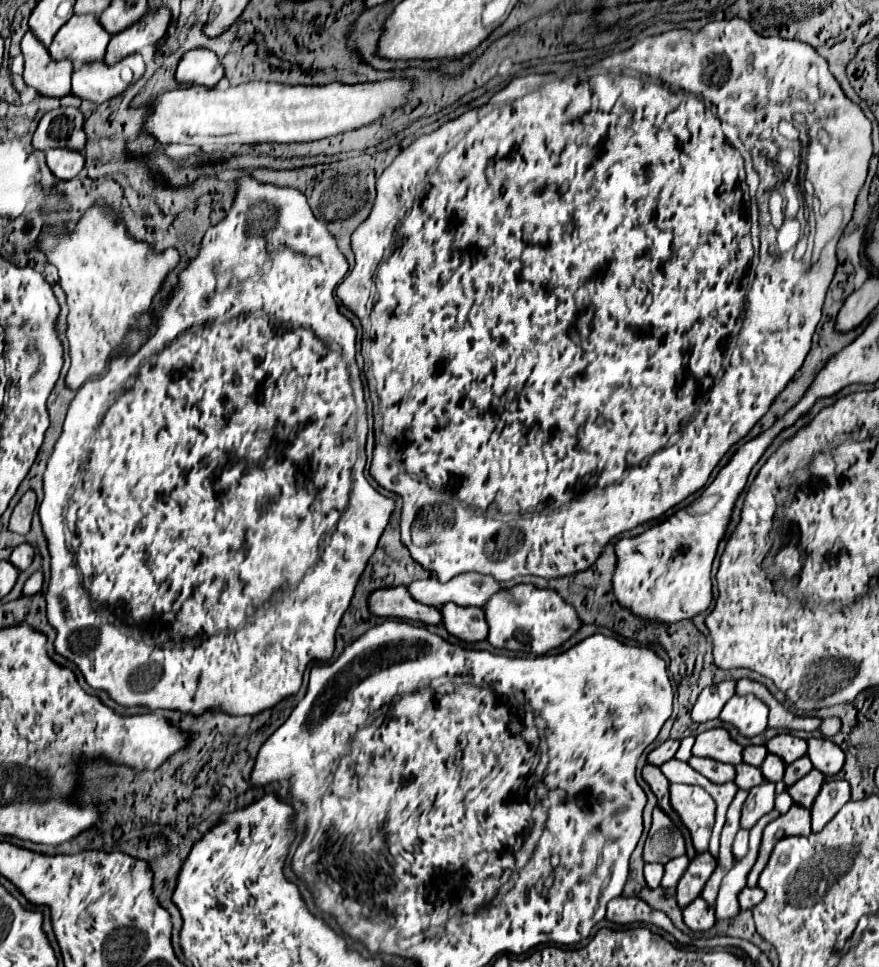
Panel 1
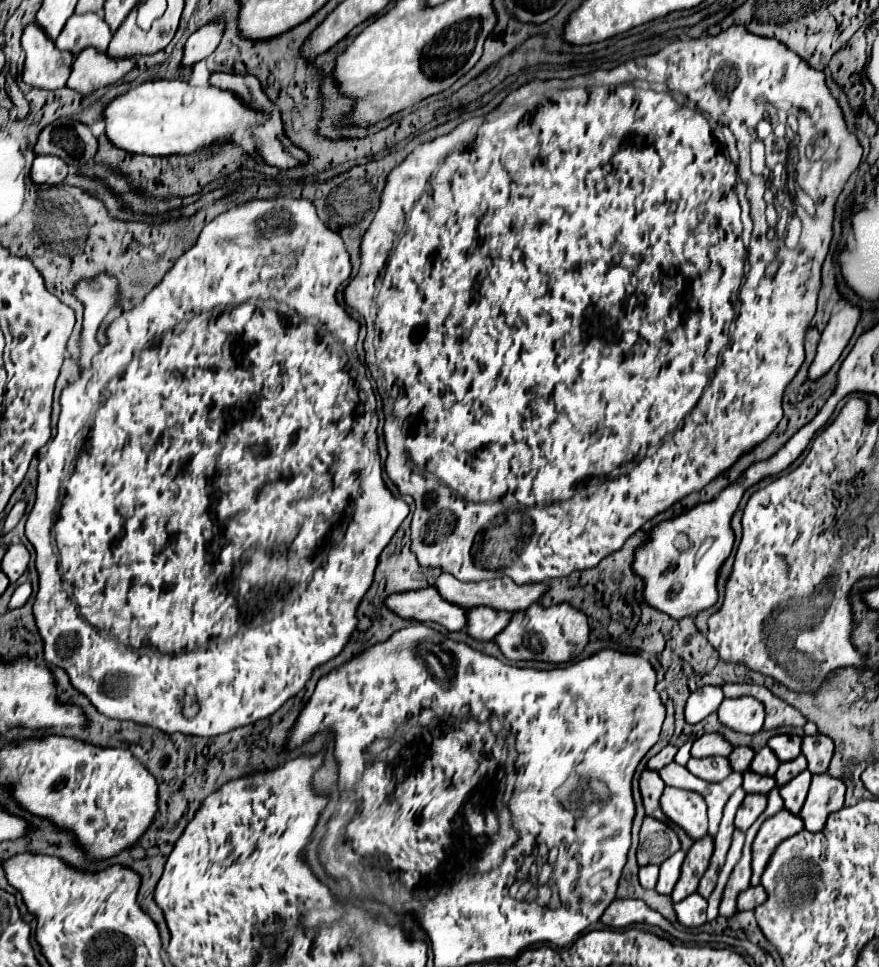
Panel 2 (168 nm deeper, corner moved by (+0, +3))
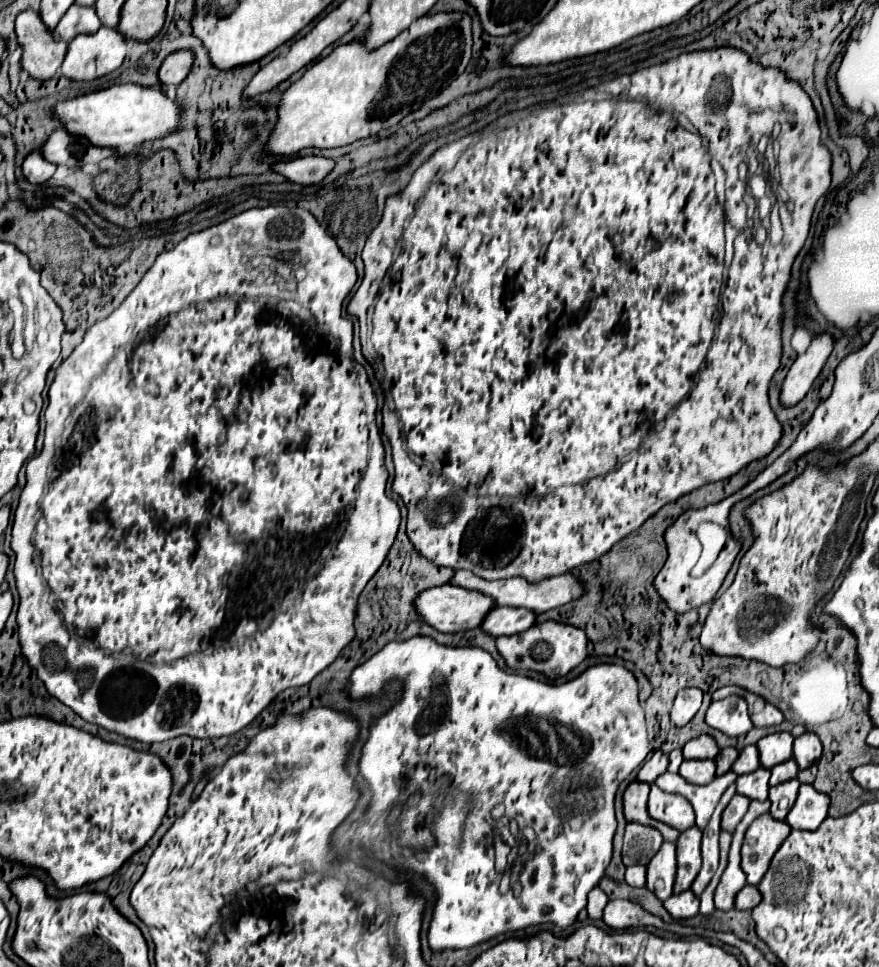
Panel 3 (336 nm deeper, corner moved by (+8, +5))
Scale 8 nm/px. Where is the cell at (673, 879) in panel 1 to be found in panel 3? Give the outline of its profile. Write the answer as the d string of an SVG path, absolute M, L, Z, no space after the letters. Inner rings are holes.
M664 843L648 863L646 889L650 889L660 901L666 901L672 895L674 875L676 875L676 845Z

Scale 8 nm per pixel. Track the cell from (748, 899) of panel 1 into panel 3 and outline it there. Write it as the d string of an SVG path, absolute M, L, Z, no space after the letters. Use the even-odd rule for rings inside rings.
M746 885L738 895L736 895L736 909L754 909L762 901L762 895L756 887Z

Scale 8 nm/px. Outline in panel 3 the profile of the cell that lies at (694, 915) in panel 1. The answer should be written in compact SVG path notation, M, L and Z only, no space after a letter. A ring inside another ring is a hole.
M684 891L684 893L668 897L664 901L664 907L674 919L688 919L698 913L698 903L700 901L692 891Z

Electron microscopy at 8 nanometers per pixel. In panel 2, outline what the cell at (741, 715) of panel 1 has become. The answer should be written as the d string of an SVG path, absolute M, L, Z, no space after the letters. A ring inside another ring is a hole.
M754 697L724 699L720 705L720 721L738 733L758 733L764 723L764 705Z

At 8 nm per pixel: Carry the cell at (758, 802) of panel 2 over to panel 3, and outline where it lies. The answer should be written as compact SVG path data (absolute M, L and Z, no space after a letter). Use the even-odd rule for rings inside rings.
M736 793L736 795L732 797L732 801L728 803L728 807L724 809L724 813L722 813L722 829L732 833L732 831L736 829L736 825L740 823L740 819L744 817L748 805L750 805L750 801L748 801L744 795L738 795L738 793Z

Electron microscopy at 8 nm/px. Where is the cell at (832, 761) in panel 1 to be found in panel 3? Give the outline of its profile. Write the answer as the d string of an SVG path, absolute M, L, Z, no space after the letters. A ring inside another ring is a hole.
M804 733L794 739L794 761L800 769L814 765L822 755L822 743L814 733Z

